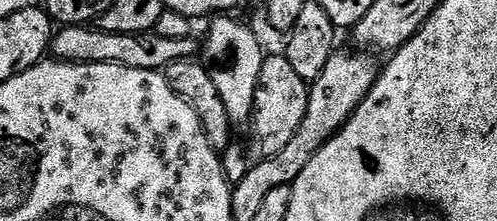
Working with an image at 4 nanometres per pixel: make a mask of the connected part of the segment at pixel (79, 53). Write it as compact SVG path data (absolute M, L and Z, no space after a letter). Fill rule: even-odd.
M69 24L60 27L51 37L50 55L56 60L64 60L70 64L116 64L129 66L133 70L166 69L168 64L178 60L194 57L194 39L178 40L177 38L161 38L153 32L137 34L113 34L102 32L97 26L80 26Z

